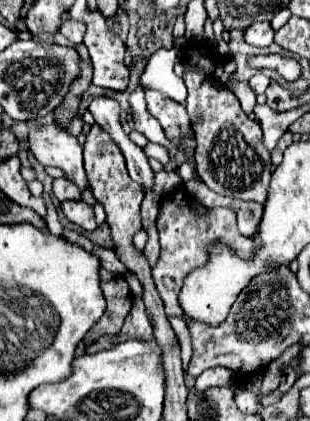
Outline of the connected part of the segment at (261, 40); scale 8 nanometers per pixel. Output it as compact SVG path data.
M255 22L249 28L245 28L245 40L253 46L269 46L273 42L273 28L269 22Z

